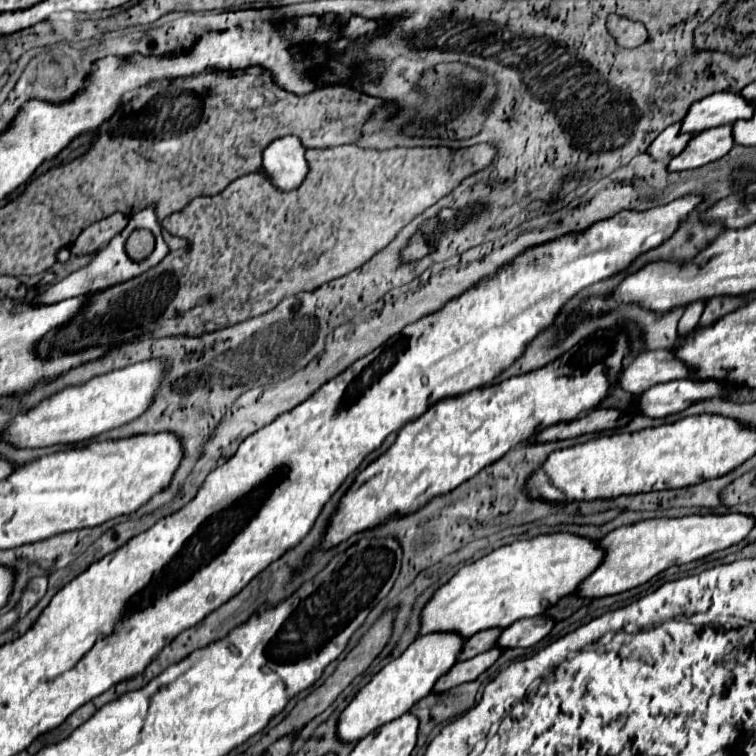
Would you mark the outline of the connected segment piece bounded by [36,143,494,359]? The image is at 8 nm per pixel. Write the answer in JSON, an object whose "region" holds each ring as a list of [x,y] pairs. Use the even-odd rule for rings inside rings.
{"region":[[[488,143],[468,149],[396,147],[388,151],[338,145],[306,151],[310,169],[302,185],[294,191],[280,191],[274,183],[270,183],[270,177],[264,171],[248,173],[232,181],[222,193],[212,197],[196,197],[194,203],[186,207],[186,215],[190,215],[190,243],[186,249],[166,255],[158,267],[152,267],[142,275],[88,299],[82,311],[78,311],[70,323],[46,333],[38,341],[36,353],[40,359],[44,359],[54,349],[78,353],[100,345],[122,347],[124,343],[136,343],[142,337],[192,337],[258,317],[290,295],[314,291],[322,283],[362,267],[362,263],[386,247],[386,243],[390,243],[410,219],[448,195],[466,175],[486,167],[490,159],[494,159],[494,147]]]}

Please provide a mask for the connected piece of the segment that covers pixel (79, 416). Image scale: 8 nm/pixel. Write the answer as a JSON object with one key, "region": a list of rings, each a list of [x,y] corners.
{"region":[[[150,359],[144,363],[130,365],[126,369],[110,371],[106,375],[98,375],[84,385],[64,387],[62,391],[54,393],[50,399],[42,399],[36,407],[28,409],[22,415],[16,415],[10,419],[2,435],[6,437],[6,443],[12,443],[12,447],[50,447],[58,443],[80,443],[86,439],[92,439],[104,431],[116,429],[124,423],[130,423],[142,411],[146,411],[146,405],[154,401],[154,395],[158,391],[158,383],[164,375],[164,363],[162,359]]]}

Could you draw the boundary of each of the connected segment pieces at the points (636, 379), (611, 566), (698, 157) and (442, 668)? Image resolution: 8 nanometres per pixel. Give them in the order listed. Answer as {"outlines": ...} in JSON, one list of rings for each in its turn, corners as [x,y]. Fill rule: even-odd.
{"outlines":[[[[670,349],[648,351],[640,353],[628,367],[620,371],[616,387],[624,389],[626,393],[638,395],[658,383],[688,377],[688,371],[690,369],[684,363],[680,363]]],[[[740,513],[730,515],[690,515],[680,519],[650,519],[636,525],[620,527],[598,541],[598,547],[604,551],[602,563],[588,575],[576,589],[576,595],[582,599],[598,599],[606,595],[618,595],[630,591],[638,585],[644,585],[660,571],[672,565],[684,565],[702,557],[708,557],[714,551],[728,549],[730,545],[740,543],[754,527],[754,519]]],[[[720,125],[714,129],[706,129],[692,137],[686,151],[670,161],[670,171],[696,169],[706,163],[722,159],[734,147],[732,125]]],[[[424,635],[416,639],[398,659],[390,661],[386,667],[382,667],[370,683],[358,691],[358,695],[350,701],[350,705],[340,713],[338,725],[336,725],[336,737],[344,743],[354,743],[372,733],[374,729],[390,723],[390,719],[398,719],[404,715],[414,703],[424,699],[438,677],[442,677],[458,657],[458,651],[462,649],[464,639],[458,639],[456,635]]]]}

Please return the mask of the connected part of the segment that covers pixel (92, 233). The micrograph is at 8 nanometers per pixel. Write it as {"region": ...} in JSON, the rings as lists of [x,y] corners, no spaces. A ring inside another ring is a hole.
{"region":[[[114,213],[106,219],[100,219],[86,227],[78,239],[70,245],[72,255],[90,255],[96,253],[102,245],[106,245],[114,235],[118,235],[128,223],[128,217],[122,213]]]}

